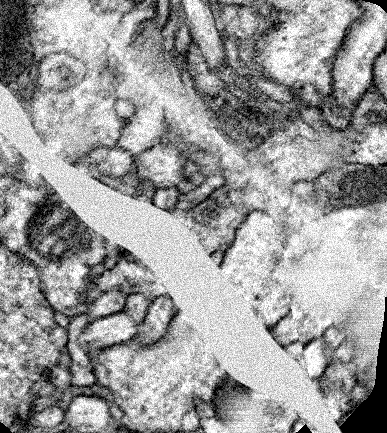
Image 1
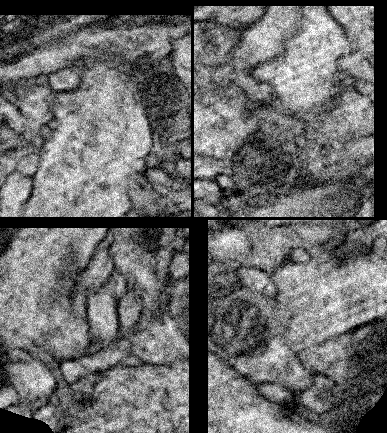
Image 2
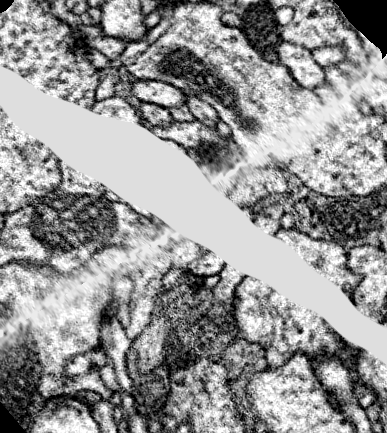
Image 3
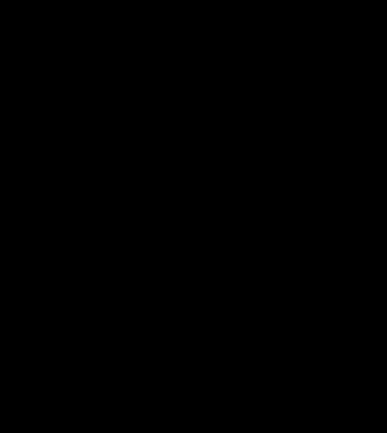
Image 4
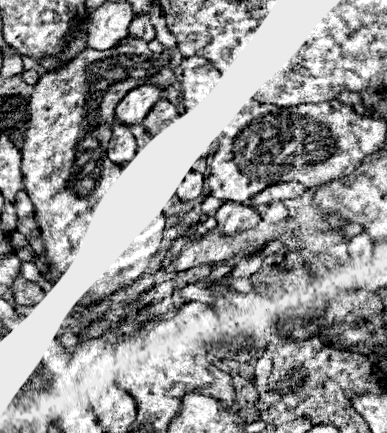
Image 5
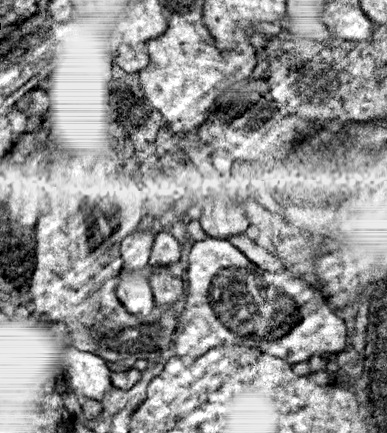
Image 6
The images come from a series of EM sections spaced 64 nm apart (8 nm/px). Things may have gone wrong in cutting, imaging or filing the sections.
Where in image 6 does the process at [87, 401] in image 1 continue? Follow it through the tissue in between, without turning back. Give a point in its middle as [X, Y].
[87, 372]

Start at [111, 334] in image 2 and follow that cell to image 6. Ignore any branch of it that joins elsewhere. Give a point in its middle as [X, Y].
[131, 287]

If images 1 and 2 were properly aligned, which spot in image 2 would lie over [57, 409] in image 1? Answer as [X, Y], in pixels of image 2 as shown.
[53, 407]

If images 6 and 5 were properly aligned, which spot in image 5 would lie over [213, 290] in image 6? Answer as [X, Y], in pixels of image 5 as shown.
[237, 151]

